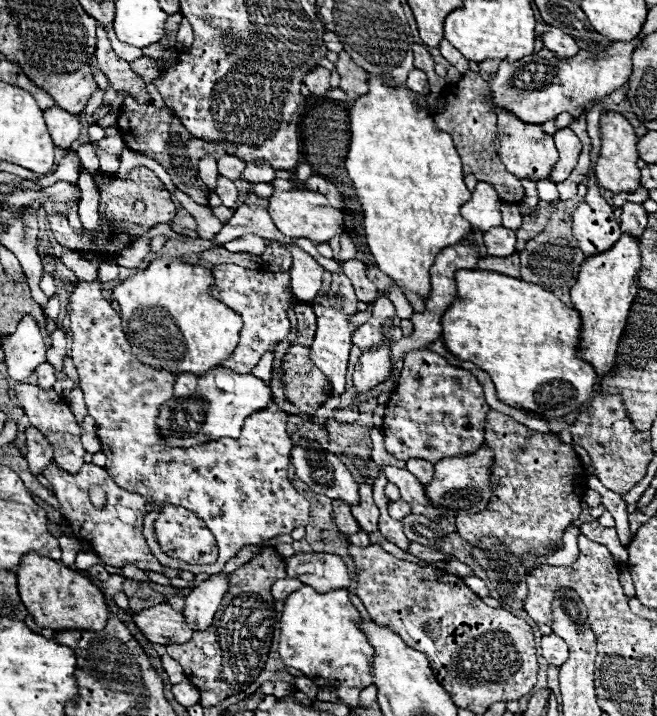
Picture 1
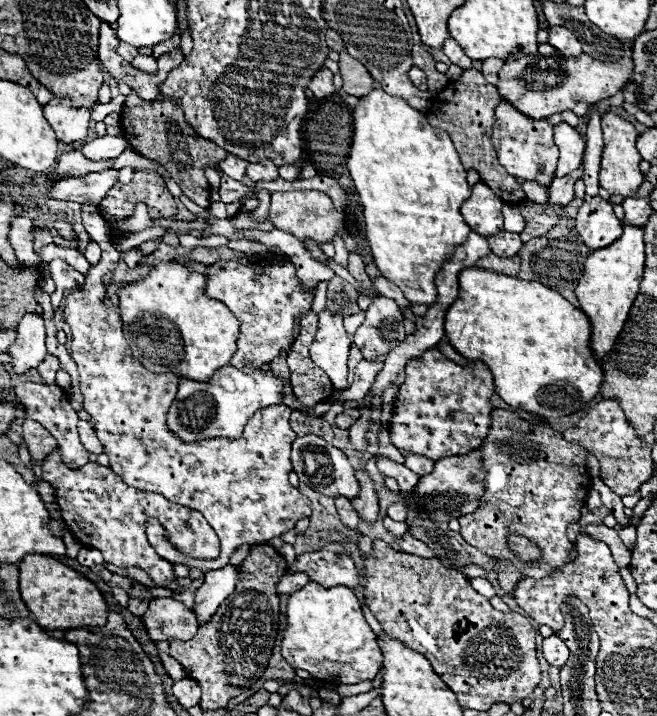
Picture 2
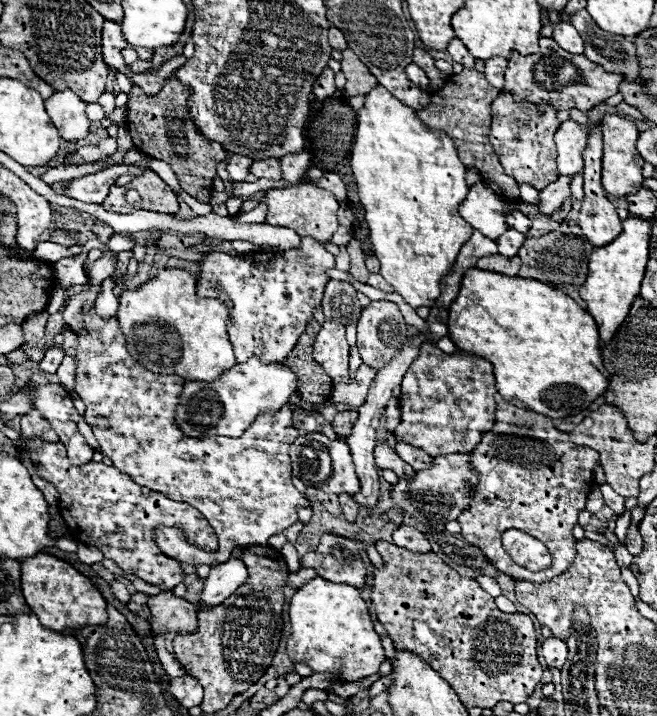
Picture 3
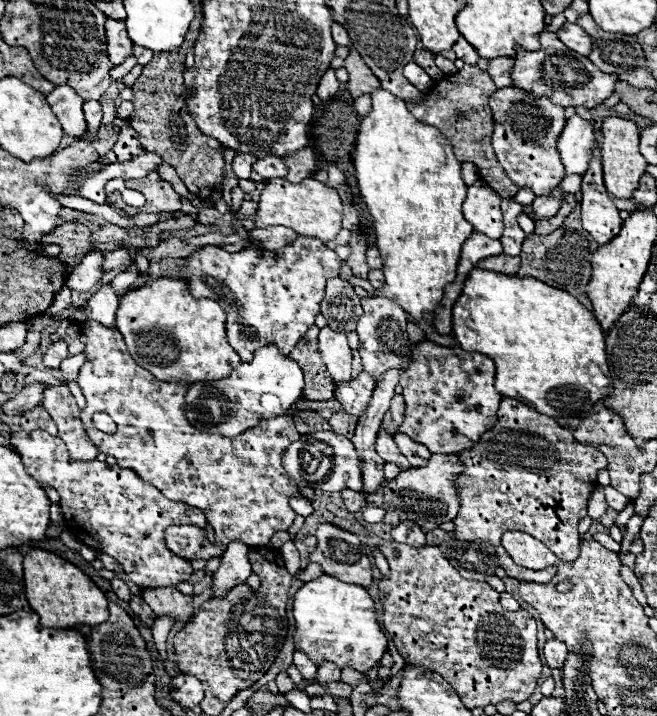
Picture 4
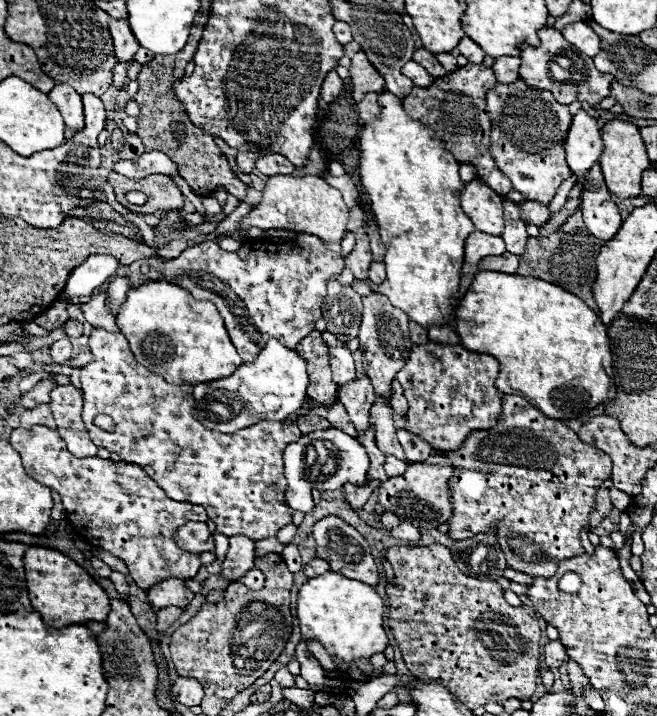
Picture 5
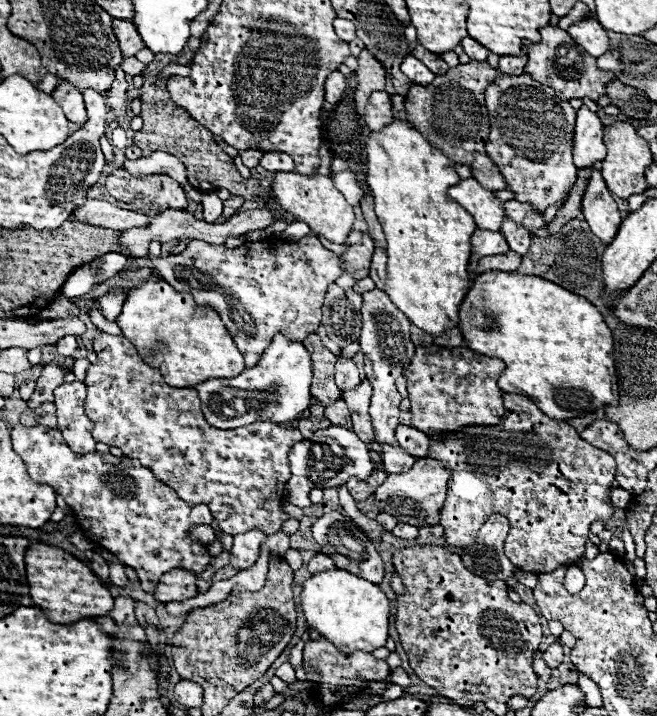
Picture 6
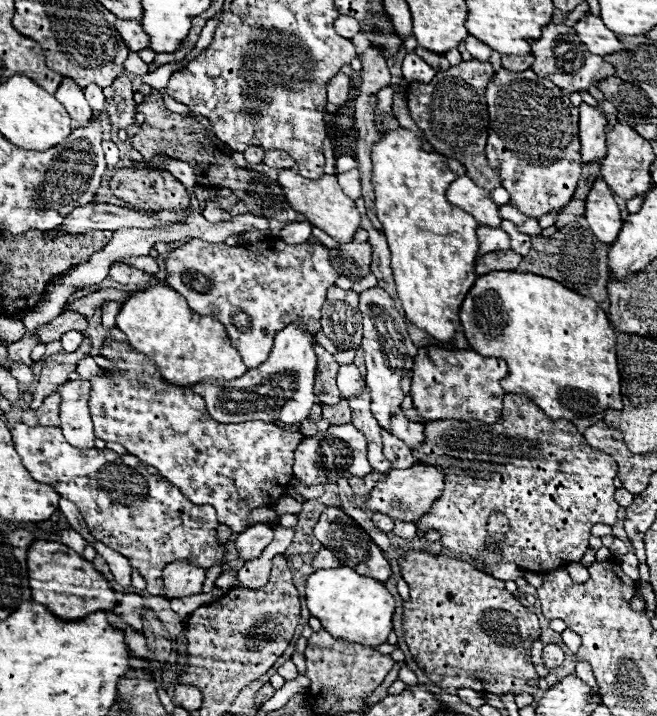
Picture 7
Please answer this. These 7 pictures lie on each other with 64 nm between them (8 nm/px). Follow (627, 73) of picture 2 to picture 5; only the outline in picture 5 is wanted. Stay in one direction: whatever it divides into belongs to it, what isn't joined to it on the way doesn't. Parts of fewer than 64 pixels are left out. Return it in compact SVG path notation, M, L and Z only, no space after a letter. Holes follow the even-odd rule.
M542 28L538 32L542 44L538 48L524 46L520 58L520 78L528 82L530 86L536 86L540 90L550 90L554 98L562 104L570 102L590 102L592 106L600 104L606 96L610 96L610 84L614 82L612 74L600 74L592 62L590 56L580 54L574 46L568 46L568 42L560 36L560 30L556 28Z

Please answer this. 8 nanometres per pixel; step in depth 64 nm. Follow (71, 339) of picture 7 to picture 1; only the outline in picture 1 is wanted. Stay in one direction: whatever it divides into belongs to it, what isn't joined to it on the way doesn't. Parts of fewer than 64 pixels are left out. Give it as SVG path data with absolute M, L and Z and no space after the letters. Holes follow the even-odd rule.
M44 362L44 364L40 364L38 368L36 368L36 374L38 374L38 384L40 384L40 388L46 388L46 390L50 390L52 386L54 386L54 382L56 382L56 368L52 366L52 364L48 364L48 362Z

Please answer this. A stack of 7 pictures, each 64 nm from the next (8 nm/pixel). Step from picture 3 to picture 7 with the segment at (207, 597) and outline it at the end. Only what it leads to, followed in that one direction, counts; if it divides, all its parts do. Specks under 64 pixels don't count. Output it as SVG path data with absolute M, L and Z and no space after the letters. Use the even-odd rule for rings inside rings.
M258 522L254 526L250 526L248 530L244 530L238 538L236 538L236 548L240 552L240 558L246 562L246 560L252 560L252 558L258 558L260 552L274 540L274 530L264 524L264 522Z

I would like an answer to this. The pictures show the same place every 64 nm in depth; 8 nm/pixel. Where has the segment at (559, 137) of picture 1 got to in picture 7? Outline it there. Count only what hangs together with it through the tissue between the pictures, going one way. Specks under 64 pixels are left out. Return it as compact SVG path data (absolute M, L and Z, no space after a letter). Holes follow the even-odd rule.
M586 102L580 104L580 144L582 162L598 162L606 156L606 116Z

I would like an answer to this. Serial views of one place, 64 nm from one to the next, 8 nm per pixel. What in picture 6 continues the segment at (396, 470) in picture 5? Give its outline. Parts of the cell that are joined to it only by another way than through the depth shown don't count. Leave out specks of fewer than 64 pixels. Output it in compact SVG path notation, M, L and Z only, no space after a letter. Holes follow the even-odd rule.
M390 444L382 446L382 460L384 460L384 470L388 474L408 472L412 468L412 464L416 462L416 458L412 458L410 454L406 454L404 448L390 446Z

